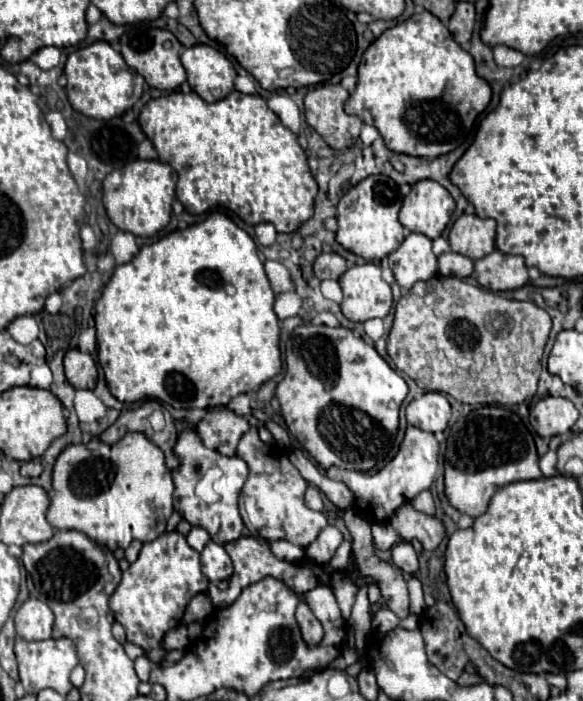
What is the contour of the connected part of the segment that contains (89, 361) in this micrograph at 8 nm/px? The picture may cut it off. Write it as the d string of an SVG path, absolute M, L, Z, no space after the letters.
M69 350L65 354L65 376L71 382L73 388L87 388L95 390L97 384L97 366L91 354L85 354L81 350Z

